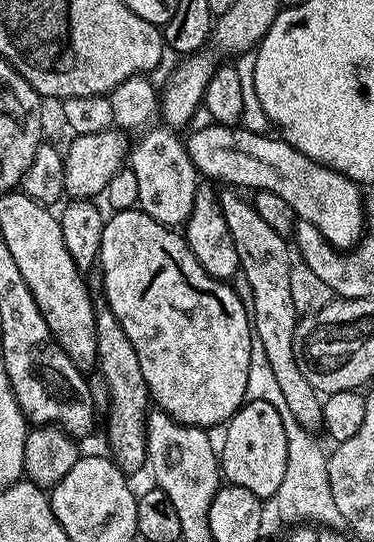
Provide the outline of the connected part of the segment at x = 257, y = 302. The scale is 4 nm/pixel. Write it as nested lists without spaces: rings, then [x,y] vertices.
[[[226,187],[218,193],[218,202],[224,211],[224,223],[228,223],[228,231],[234,240],[236,255],[244,282],[252,287],[252,333],[257,341],[263,344],[267,352],[268,362],[272,365],[273,374],[280,383],[280,390],[292,415],[311,431],[322,429],[322,402],[317,389],[304,379],[304,371],[300,371],[296,351],[294,350],[294,332],[300,320],[296,303],[292,303],[290,285],[290,267],[292,249],[287,238],[280,236],[264,219],[260,219],[260,211],[249,200],[241,197],[241,192]]]

